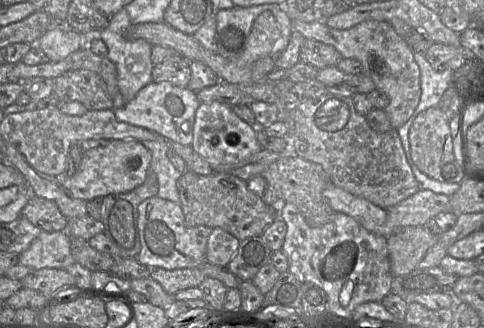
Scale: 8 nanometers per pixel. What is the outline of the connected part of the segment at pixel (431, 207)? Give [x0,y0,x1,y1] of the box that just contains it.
[387,189,452,228]

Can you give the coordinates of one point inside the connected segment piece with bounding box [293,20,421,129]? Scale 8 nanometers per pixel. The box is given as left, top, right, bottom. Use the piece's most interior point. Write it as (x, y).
(385, 57)

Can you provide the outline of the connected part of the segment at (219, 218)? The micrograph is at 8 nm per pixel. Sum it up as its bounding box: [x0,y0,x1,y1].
[177,171,277,240]

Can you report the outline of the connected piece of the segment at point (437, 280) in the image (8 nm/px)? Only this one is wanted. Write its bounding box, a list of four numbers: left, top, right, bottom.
[391,266,458,297]

